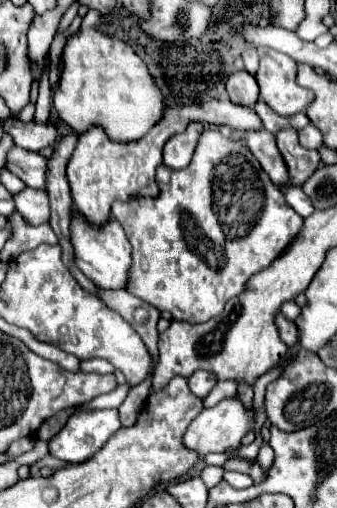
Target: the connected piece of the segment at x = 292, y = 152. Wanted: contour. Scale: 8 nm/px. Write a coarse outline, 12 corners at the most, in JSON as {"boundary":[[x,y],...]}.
{"boundary":[[295,129],[277,135],[289,181],[303,185],[319,165],[319,153],[297,143]]}

